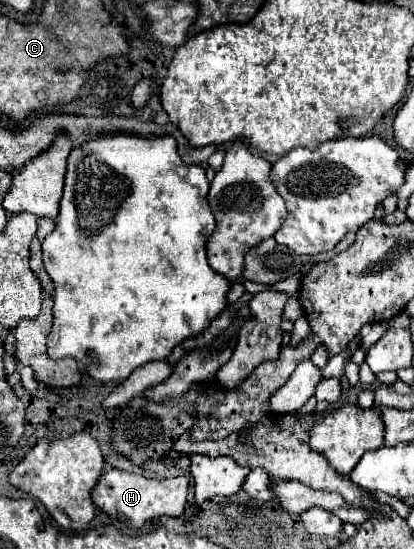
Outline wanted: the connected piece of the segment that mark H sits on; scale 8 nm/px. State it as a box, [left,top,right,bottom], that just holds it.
[92,468,188,528]

